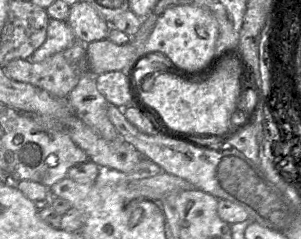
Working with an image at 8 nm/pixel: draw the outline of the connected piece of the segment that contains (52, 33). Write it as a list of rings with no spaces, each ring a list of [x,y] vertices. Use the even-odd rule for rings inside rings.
[[[50,19],[44,43],[30,56],[30,61],[40,62],[60,52],[76,42],[76,38],[66,21]]]

